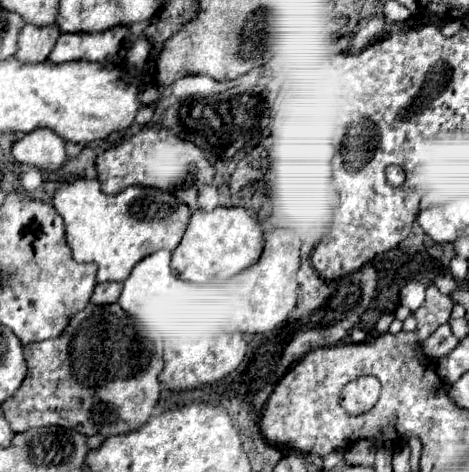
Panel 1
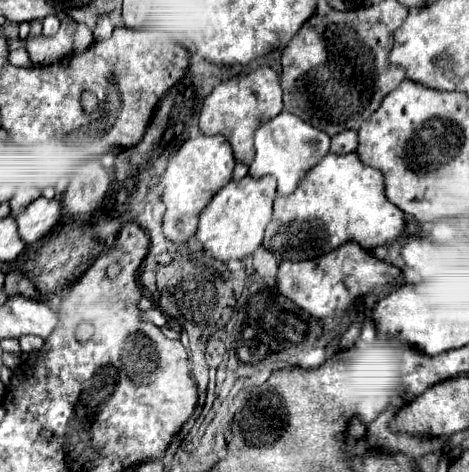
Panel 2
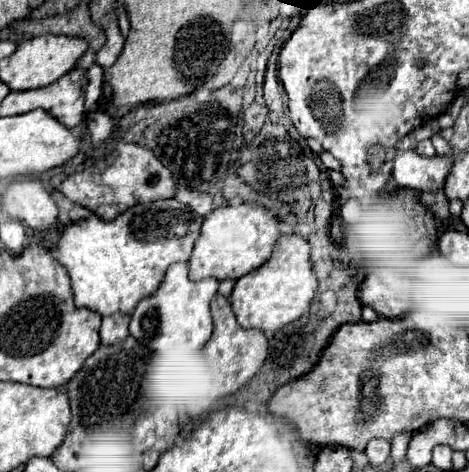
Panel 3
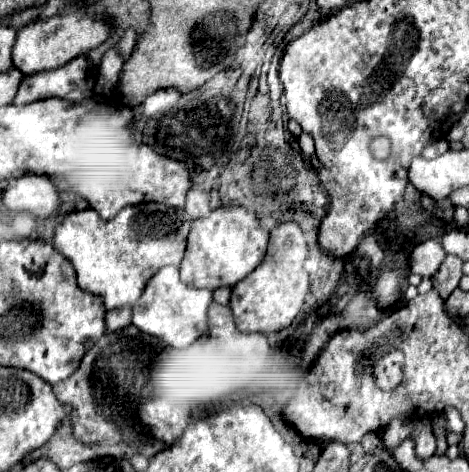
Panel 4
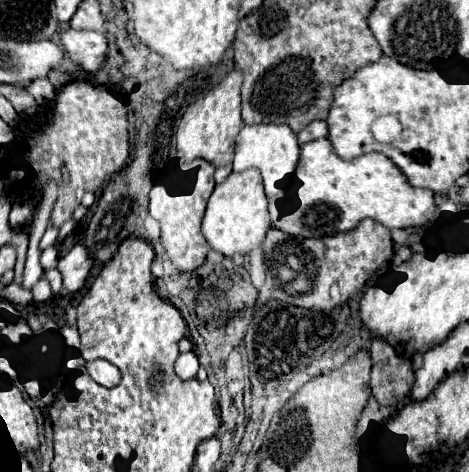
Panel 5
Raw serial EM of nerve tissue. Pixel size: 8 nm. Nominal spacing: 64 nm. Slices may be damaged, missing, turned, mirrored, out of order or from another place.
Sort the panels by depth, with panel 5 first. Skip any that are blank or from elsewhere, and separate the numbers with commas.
5, 1, 4, 2, 3

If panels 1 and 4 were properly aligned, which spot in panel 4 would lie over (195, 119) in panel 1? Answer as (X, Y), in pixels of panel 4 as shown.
(173, 129)

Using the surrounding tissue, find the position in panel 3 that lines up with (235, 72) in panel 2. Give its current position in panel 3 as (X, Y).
(227, 402)

